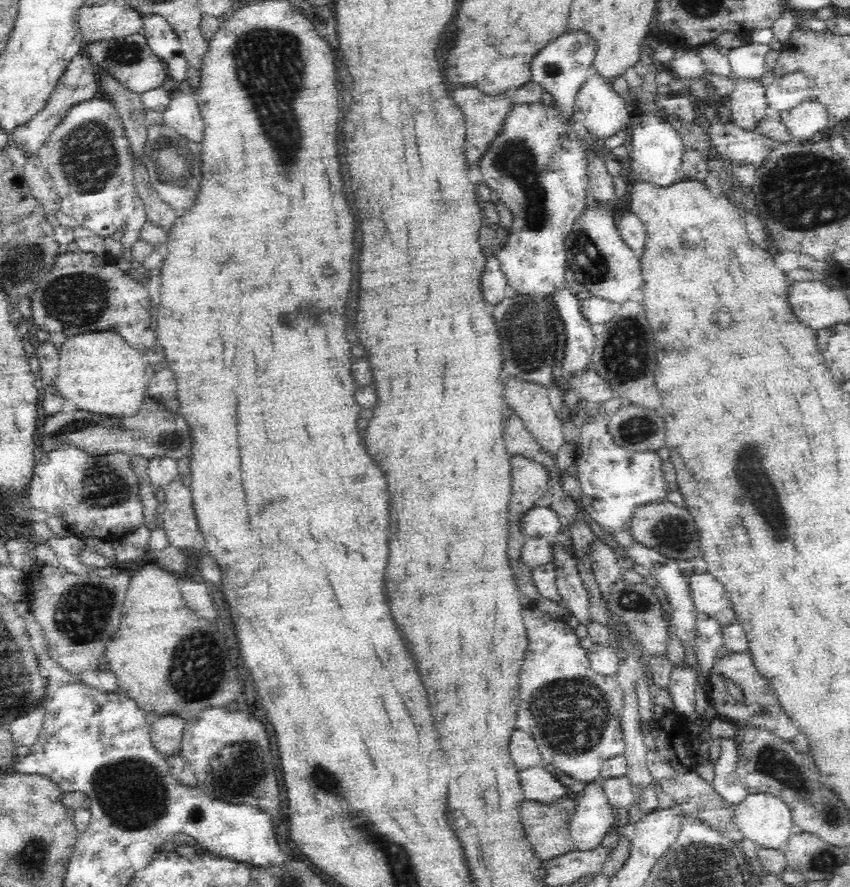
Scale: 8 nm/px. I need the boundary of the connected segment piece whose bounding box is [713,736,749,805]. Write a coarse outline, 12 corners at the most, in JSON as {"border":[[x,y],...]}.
{"border":[[717,738],[715,791],[735,805],[748,795],[735,774],[735,740]]}

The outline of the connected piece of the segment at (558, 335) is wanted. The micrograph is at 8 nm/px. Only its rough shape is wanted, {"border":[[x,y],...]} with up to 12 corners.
{"border":[[552,296],[492,306],[504,372],[552,385],[566,327]]}

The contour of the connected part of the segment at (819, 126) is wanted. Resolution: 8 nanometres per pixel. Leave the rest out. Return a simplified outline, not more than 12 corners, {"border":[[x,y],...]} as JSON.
{"border":[[810,98],[781,112],[794,143],[831,128],[824,105]]}

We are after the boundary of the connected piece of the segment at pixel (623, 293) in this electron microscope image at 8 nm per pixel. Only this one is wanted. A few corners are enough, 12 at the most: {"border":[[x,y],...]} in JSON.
{"border":[[590,194],[565,238],[584,290],[621,304],[643,286],[616,204]]}

